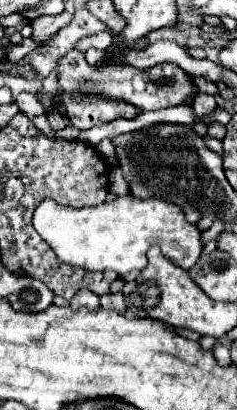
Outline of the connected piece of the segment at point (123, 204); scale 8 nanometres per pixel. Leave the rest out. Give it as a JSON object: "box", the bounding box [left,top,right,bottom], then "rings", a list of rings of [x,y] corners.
{"box":[34,194,204,274],"rings":[[[130,194],[84,208],[60,206],[52,198],[44,198],[34,212],[34,228],[62,262],[100,272],[114,270],[128,274],[130,270],[146,268],[146,252],[152,244],[160,246],[168,260],[190,270],[204,248],[202,230],[186,222],[180,206],[158,198],[140,200]]]}

